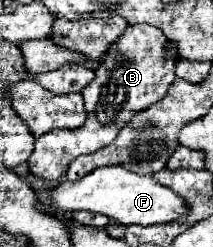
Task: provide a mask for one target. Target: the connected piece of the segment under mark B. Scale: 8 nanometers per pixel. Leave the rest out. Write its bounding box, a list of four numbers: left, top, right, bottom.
[27,25,175,181]

